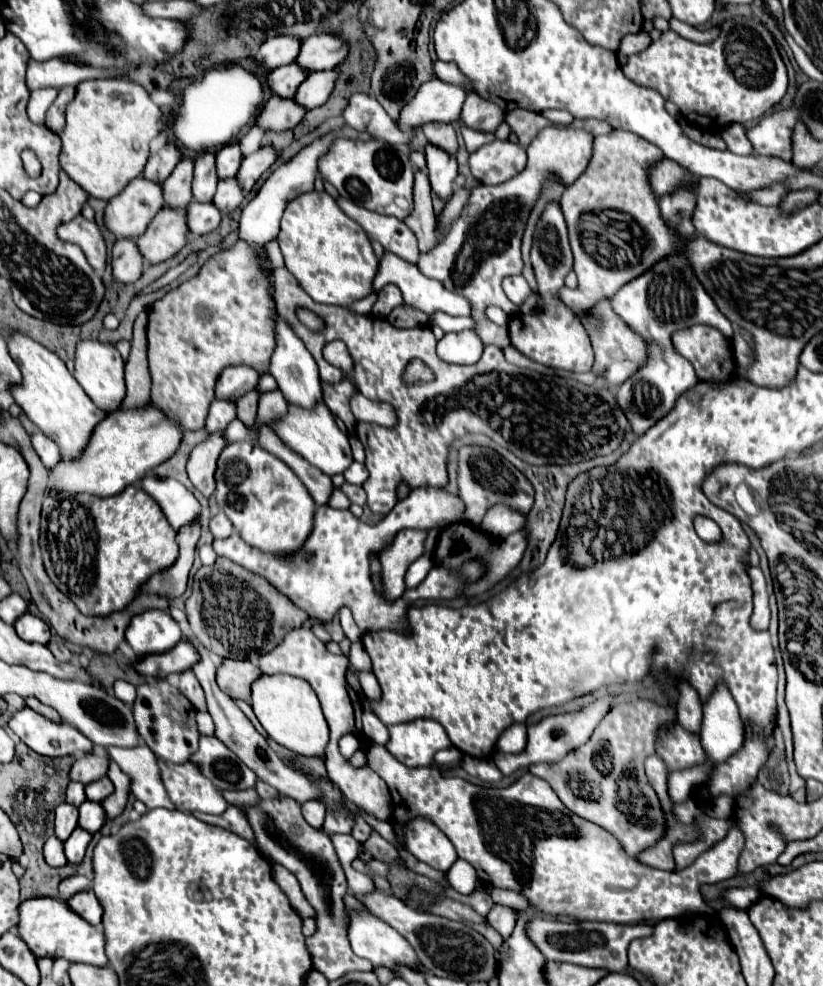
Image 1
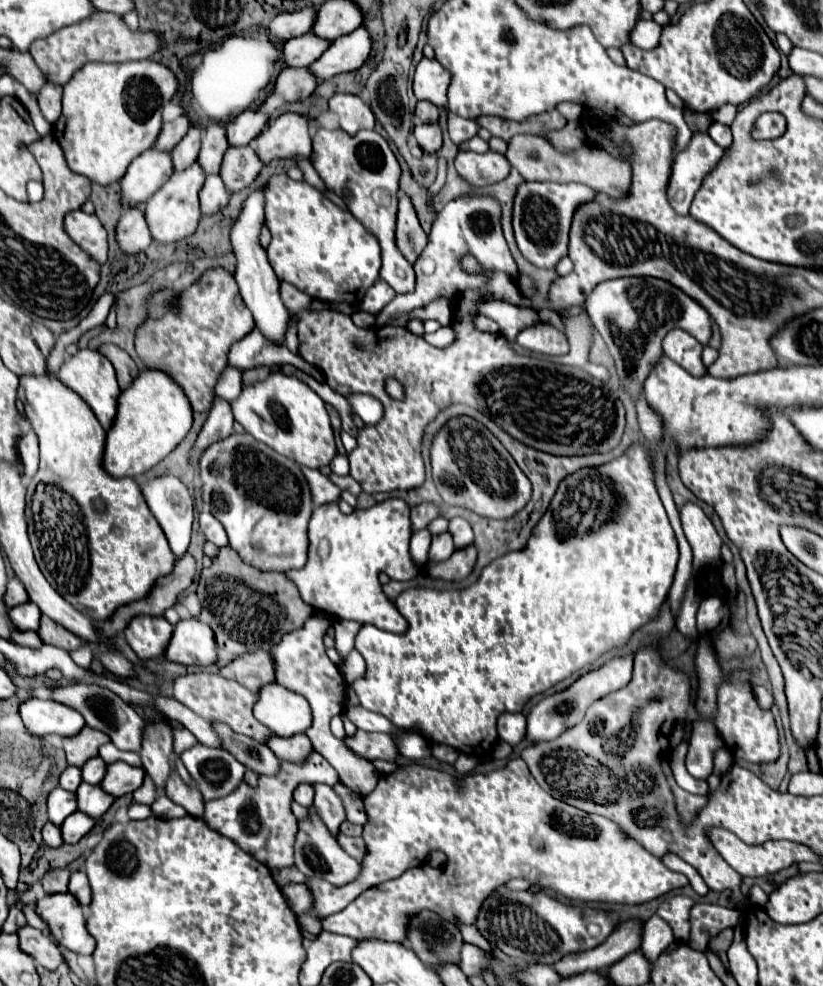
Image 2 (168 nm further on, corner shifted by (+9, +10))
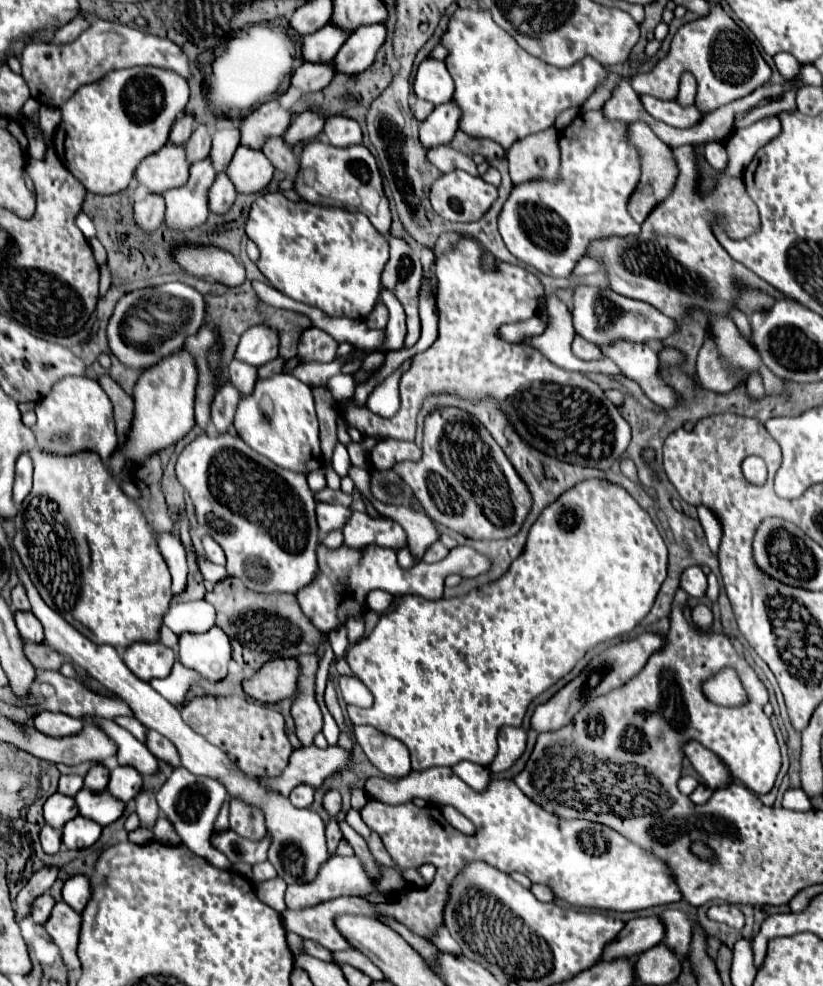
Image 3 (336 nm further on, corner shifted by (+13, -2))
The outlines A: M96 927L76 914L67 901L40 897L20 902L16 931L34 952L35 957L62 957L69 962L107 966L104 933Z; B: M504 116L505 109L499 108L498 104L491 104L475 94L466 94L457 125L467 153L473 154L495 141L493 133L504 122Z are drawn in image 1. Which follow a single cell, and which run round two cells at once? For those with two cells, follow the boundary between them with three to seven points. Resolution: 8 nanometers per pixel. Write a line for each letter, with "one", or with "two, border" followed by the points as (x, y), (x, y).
A: one
B: two, border (459, 121), (473, 131), (486, 131), (492, 134)

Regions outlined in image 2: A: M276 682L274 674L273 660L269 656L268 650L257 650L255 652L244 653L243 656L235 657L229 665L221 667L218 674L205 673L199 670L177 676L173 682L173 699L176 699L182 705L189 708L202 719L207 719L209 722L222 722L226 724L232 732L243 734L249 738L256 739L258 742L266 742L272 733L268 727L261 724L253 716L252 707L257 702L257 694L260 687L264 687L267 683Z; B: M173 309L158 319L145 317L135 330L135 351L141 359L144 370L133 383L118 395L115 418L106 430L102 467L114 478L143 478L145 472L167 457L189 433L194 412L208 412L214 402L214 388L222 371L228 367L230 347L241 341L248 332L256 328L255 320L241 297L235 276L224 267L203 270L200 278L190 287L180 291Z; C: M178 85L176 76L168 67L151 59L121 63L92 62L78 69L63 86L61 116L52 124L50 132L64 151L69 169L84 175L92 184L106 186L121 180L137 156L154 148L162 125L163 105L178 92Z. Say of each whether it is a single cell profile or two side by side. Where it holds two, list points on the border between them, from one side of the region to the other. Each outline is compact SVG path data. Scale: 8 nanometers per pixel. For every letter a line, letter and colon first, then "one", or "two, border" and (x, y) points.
A: two, border (218, 674), (232, 679), (255, 692)
B: two, border (144, 369), (163, 371), (180, 387), (189, 406), (194, 411)
C: one

